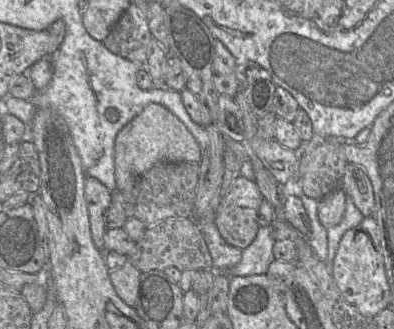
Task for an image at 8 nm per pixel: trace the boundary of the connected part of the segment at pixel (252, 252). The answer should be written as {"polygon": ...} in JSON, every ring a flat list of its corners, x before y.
{"polygon":[[260,226,253,242,242,249,240,262,225,272,230,277,266,274,270,264,276,260,273,255,274,242,270,226]]}

